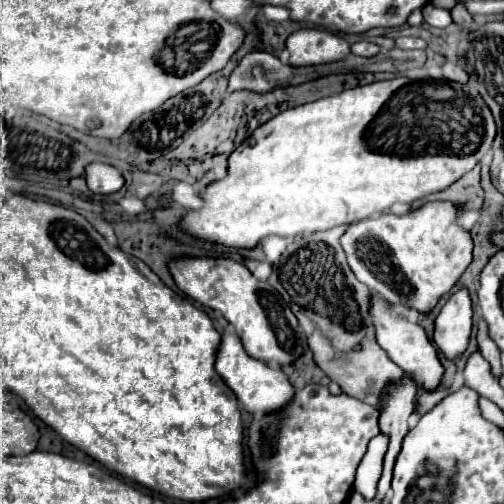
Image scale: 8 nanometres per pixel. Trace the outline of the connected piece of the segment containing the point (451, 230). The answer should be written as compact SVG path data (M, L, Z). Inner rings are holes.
M432 201L432 203L426 203L424 207L420 207L418 211L408 213L408 215L390 215L390 213L388 213L388 215L382 215L382 217L376 217L376 219L358 221L358 223L354 223L354 225L348 227L348 231L344 233L344 239L342 239L342 241L344 241L346 257L348 257L348 265L350 265L350 269L354 271L356 279L358 279L360 283L364 283L368 289L380 293L384 299L388 299L388 301L392 301L392 303L402 303L402 305L406 305L406 307L410 307L410 309L416 309L418 313L428 315L428 313L438 305L440 297L446 295L446 293L458 283L460 275L466 271L466 267L468 267L470 261L472 261L472 239L470 239L470 235L468 235L464 229L460 229L460 227L456 225L456 217L458 217L458 211L456 211L456 205L454 205L454 203L448 203L448 201Z

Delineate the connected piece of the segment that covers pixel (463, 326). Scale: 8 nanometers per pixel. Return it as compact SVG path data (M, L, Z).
M466 289L456 291L436 317L434 343L448 357L456 359L468 349L472 333L472 301Z

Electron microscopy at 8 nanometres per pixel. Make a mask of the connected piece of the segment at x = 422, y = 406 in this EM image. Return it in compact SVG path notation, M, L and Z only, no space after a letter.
M451 387L447 390L436 390L432 393L420 394L418 392L414 413L416 413L419 416L424 415L424 413L430 411L442 399L444 399L448 394L450 394L453 391L454 389Z

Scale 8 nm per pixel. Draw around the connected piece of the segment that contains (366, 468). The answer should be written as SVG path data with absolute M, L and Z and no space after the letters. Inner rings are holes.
M382 433L376 435L368 445L368 451L366 451L362 463L358 465L353 486L354 490L363 495L367 502L370 502L377 493L386 449L388 449L386 435L382 435Z

